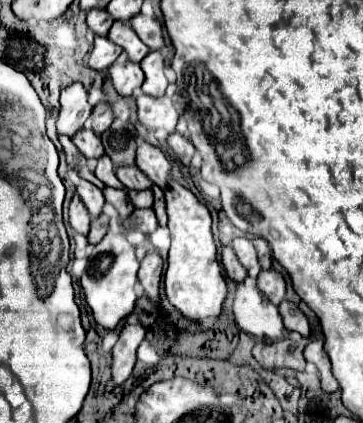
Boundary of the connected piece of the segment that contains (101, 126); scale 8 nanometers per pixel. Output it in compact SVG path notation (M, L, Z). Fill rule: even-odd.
M98 102L92 110L92 130L96 130L96 134L102 134L104 130L110 128L110 124L114 122L114 114L108 102Z

